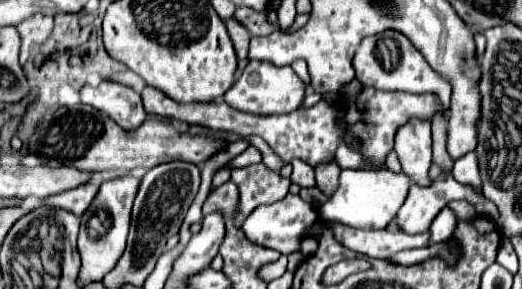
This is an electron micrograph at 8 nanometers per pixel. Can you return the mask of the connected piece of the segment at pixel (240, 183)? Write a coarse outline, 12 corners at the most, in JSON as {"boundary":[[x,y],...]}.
{"boundary":[[262,163],[234,169],[238,229],[258,205],[284,199],[290,179]]}

